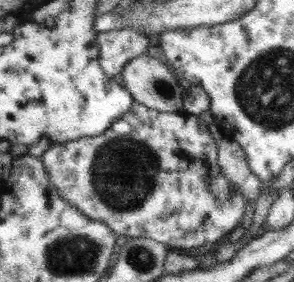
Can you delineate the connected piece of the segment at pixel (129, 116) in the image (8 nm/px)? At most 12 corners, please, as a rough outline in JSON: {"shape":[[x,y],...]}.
{"shape":[[134,101],[47,147],[57,194],[125,238],[225,240],[249,200],[198,116]]}

